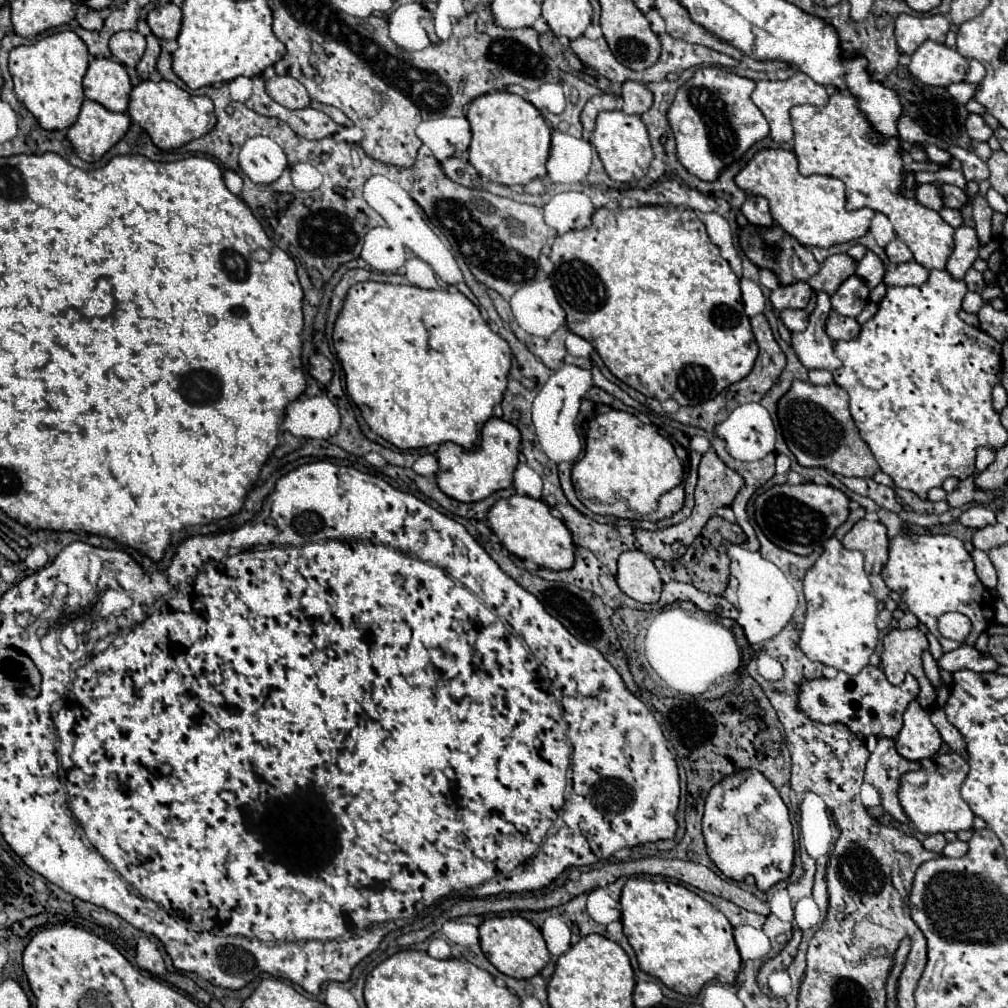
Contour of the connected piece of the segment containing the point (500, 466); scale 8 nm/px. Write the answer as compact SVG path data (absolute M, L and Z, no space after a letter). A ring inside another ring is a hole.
M491 417L485 427L481 429L481 443L478 449L465 451L463 447L455 443L443 443L437 449L437 461L439 461L439 471L437 471L437 485L439 489L457 501L463 503L473 503L489 497L491 493L499 489L507 489L513 483L513 473L519 463L519 445L521 445L521 435L517 427L511 423Z

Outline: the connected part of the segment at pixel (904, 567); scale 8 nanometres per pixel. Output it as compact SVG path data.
M901 533L889 539L889 559L881 571L887 587L907 603L909 611L939 639L943 651L957 649L959 643L945 639L937 631L937 619L947 611L959 611L973 623L971 635L981 635L989 629L995 617L995 599L989 589L979 581L971 555L965 551L963 541L953 535L917 535Z

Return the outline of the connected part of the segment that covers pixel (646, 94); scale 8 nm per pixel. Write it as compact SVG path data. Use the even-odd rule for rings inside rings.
M625 81L621 89L621 97L623 97L623 113L627 115L641 115L653 103L651 91L639 81Z

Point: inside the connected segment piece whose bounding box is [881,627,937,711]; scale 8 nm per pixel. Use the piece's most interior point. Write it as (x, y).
(902, 648)

